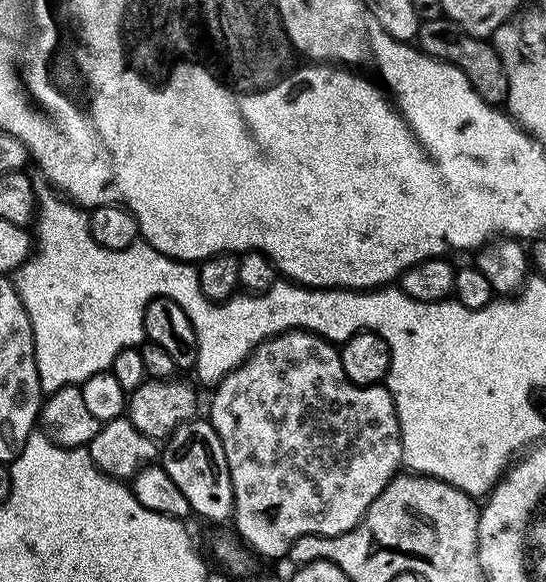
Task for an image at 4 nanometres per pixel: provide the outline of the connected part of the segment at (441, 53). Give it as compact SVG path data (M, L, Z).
M441 19L421 24L418 48L438 61L445 61L458 67L462 71L462 75L466 75L466 79L470 79L470 83L478 91L478 95L482 95L482 99L487 105L500 107L507 102L506 67L502 67L502 59L491 40L470 35L466 31L462 31L462 27L458 27L453 21Z

